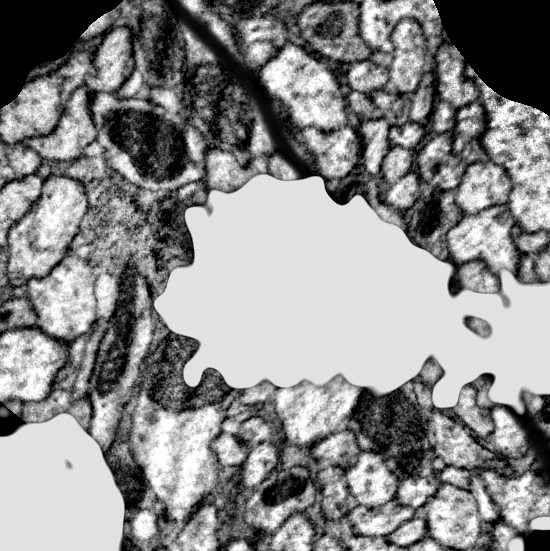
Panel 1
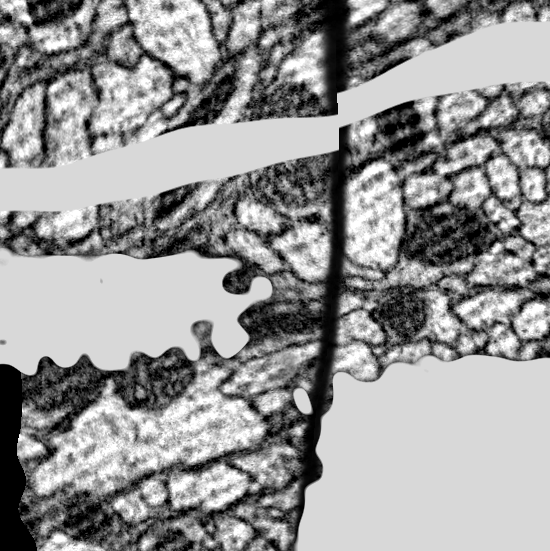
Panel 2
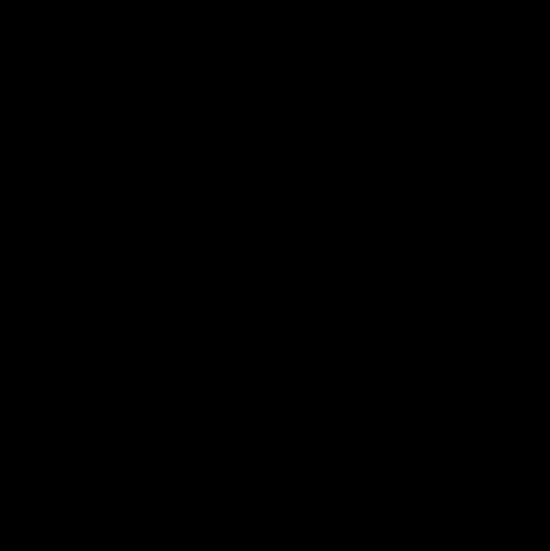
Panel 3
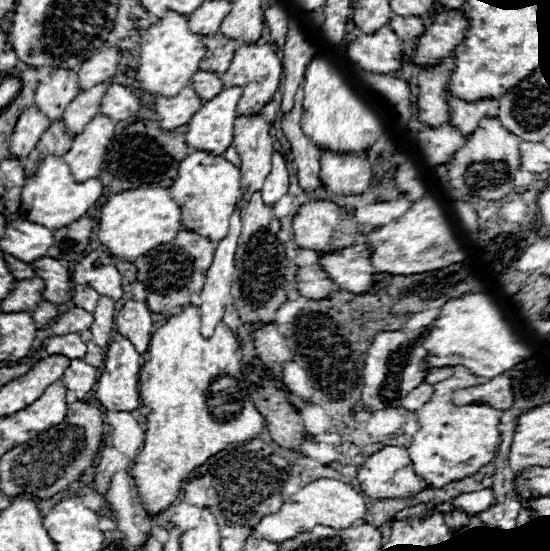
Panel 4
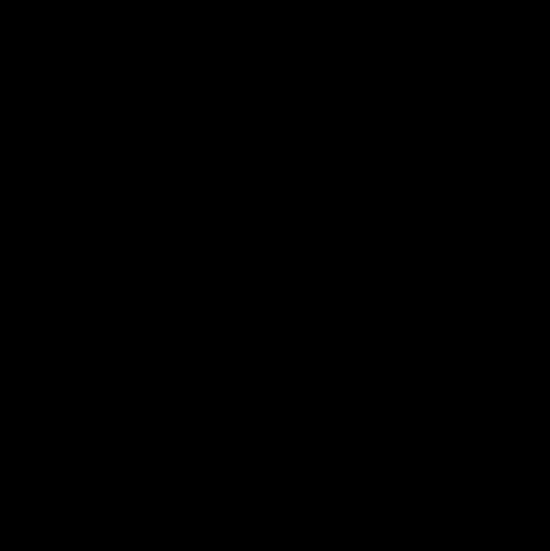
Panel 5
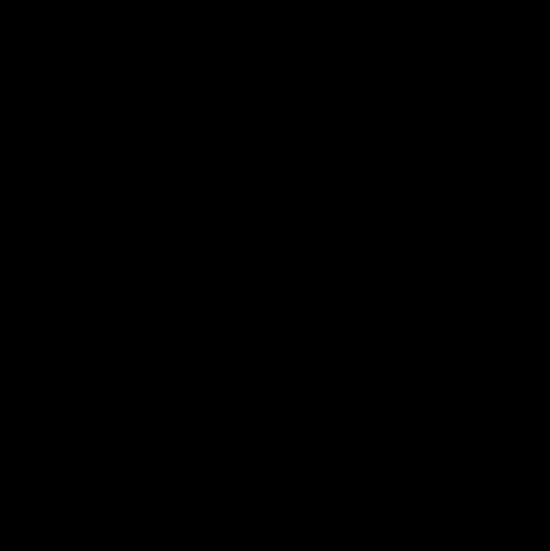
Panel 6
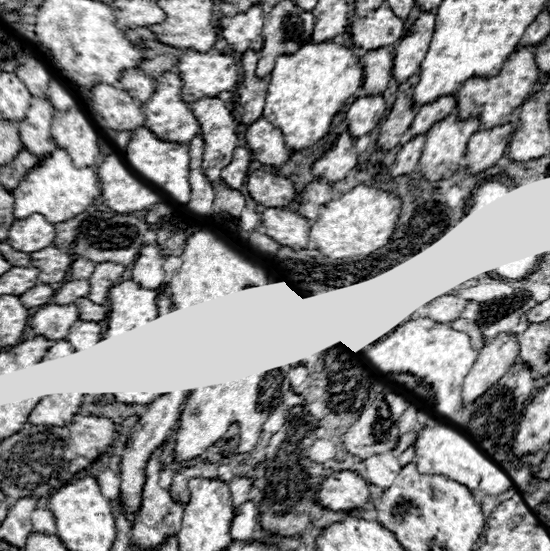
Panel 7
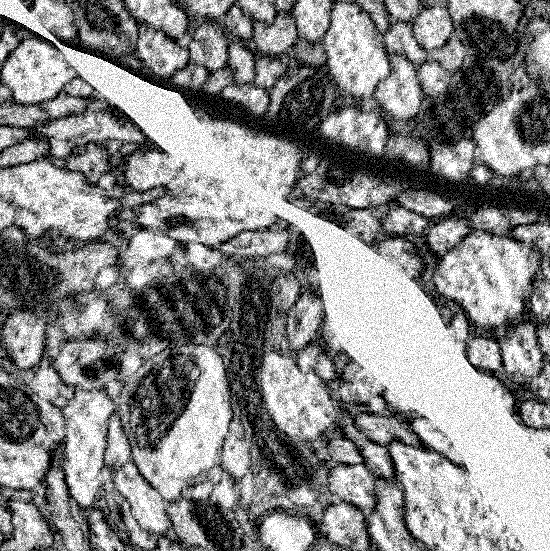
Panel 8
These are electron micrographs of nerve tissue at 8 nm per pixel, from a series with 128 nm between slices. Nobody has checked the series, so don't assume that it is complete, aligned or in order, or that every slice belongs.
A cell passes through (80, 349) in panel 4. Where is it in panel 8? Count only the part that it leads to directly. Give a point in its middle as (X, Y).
(207, 46)

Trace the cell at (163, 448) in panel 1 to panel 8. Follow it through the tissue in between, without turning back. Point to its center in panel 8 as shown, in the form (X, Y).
(299, 405)

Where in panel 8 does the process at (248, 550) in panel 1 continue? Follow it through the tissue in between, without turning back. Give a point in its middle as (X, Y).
(343, 451)

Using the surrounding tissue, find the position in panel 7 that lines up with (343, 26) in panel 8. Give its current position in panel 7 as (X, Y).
(36, 213)

